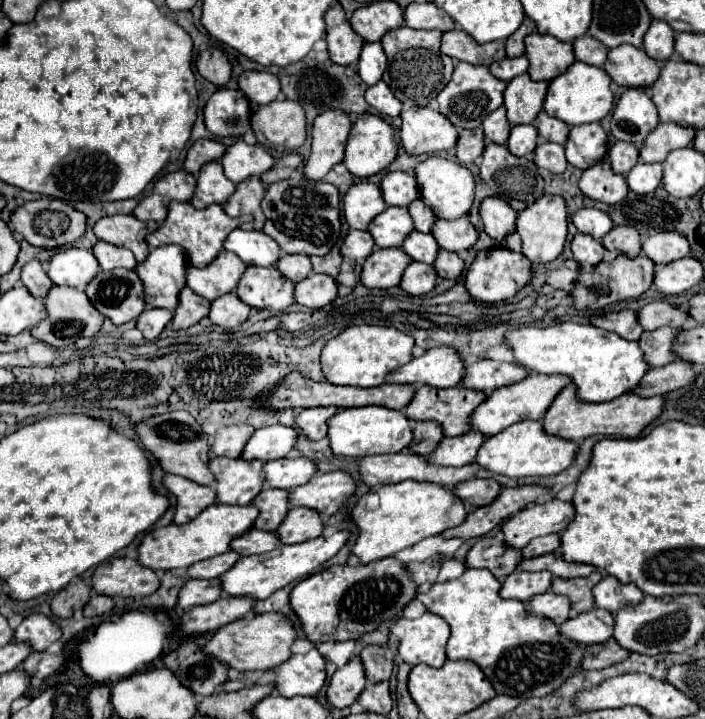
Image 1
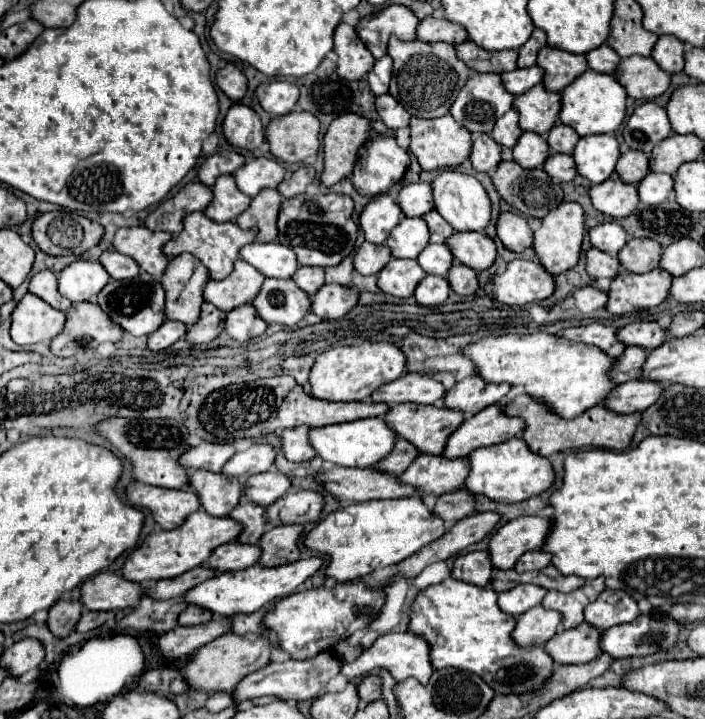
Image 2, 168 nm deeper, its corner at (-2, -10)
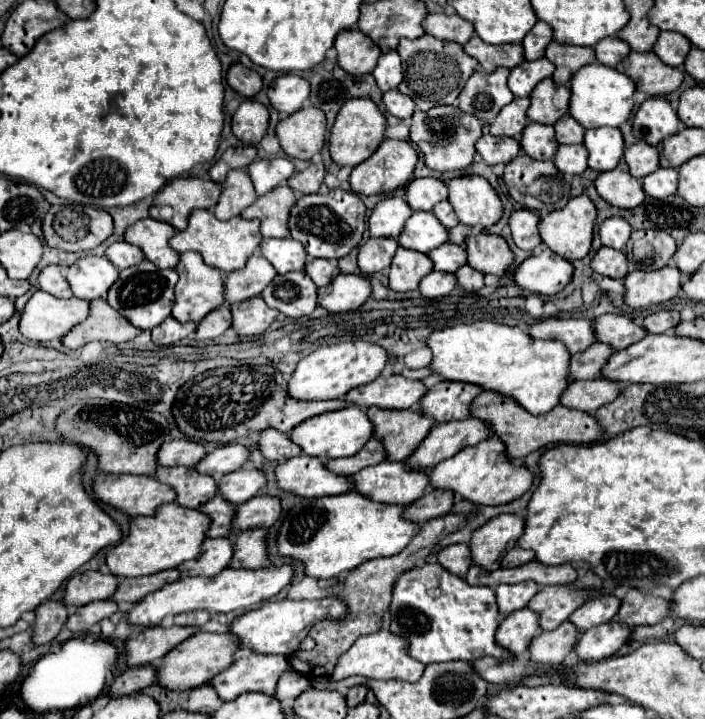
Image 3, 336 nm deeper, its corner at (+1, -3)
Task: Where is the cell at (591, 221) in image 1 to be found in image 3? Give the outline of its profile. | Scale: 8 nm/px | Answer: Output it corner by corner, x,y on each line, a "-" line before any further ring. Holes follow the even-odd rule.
609,217
601,223
599,227
599,239
603,245
613,247
613,249
623,249
629,235
631,235
631,225
621,219
621,217

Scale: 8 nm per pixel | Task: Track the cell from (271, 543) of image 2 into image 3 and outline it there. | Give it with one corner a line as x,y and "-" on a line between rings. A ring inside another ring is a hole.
247,529
239,531
235,539
235,555
229,567
243,567
243,569
261,569
271,567
269,551
267,551
267,529

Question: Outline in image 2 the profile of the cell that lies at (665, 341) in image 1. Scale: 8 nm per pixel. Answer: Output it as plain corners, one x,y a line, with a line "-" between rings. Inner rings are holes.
626,346
626,350
616,358
614,366
610,368
610,380
614,384
622,384
628,380
638,378
638,366
646,360
646,350
636,348
636,346

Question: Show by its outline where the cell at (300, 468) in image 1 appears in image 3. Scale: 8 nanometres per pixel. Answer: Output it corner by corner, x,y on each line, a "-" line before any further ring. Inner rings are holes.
239,469
239,471
233,471
233,473
223,475
217,485
219,485
221,495
229,503
241,505
247,499
255,497
261,489
265,489
267,477
259,469

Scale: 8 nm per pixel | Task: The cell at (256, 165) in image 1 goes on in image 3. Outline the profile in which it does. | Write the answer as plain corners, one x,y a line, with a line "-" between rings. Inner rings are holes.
287,157
255,159
255,163
247,167
247,173
253,181
257,195
265,195
267,191
275,189
277,185
285,185
287,179
295,173
295,167

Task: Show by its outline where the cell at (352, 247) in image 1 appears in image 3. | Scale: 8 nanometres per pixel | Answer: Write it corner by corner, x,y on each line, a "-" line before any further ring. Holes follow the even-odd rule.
367,239
359,247
357,263
363,273
379,273
385,271
397,251
399,243
395,239

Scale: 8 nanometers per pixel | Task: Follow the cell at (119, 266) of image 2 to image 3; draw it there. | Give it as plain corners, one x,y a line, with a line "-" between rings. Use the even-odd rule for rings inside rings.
119,241
119,243
113,243
107,247
105,251
105,257
115,263
115,267
121,271
121,269
127,269
135,263
141,263
145,257
143,257
143,251
135,245
129,245
125,241

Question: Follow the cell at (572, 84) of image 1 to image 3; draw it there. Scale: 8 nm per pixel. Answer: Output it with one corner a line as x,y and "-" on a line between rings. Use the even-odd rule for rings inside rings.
589,63
587,67
579,69
571,81
571,101
569,101
569,115
579,121
585,129
595,127
619,127
625,123
633,111
633,93
635,83
627,79
627,75
619,73
601,63

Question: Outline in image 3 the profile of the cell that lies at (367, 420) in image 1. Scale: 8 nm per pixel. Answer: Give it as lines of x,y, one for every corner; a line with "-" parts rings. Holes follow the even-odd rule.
351,405
351,407
339,409
339,411
323,413
323,415
317,415
315,419
303,421
289,433
289,437
307,455
321,457
321,459
339,459
339,457
351,457
351,455
359,453
363,449
363,445
373,437
373,427
371,427
371,421
367,421
365,411

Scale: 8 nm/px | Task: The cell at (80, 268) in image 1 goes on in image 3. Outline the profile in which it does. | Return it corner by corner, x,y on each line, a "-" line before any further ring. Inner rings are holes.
81,257
65,273
67,283
77,299
105,297
107,289
115,283
119,271
107,257

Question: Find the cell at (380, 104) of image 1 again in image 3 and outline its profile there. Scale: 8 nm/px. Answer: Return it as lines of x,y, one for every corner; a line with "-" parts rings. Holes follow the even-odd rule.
397,89
383,93
383,103
385,103
385,109
397,119
409,119
415,111
415,103
409,97
401,95

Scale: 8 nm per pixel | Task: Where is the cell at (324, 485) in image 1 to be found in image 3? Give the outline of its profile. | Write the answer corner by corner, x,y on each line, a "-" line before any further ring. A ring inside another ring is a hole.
257,495
247,503
241,503
235,513
235,531
271,527
281,515
281,499
271,495

